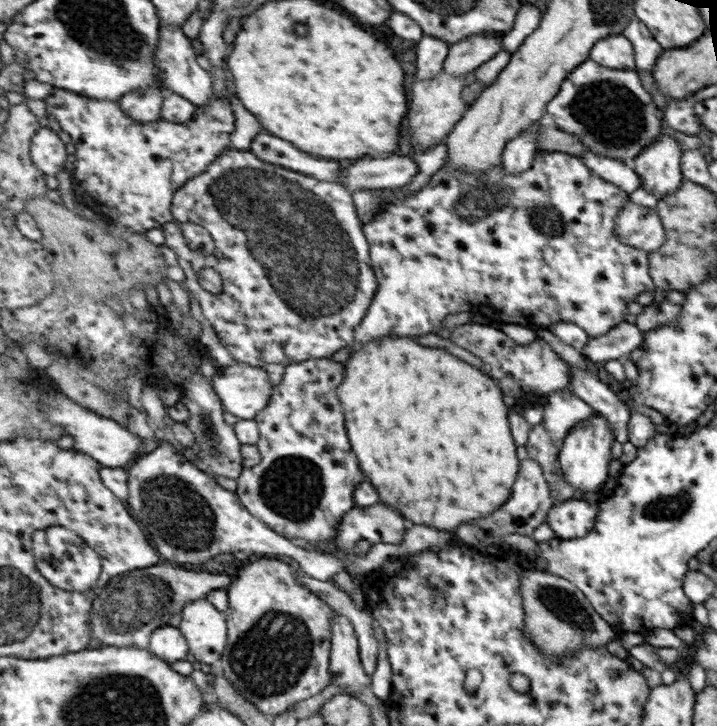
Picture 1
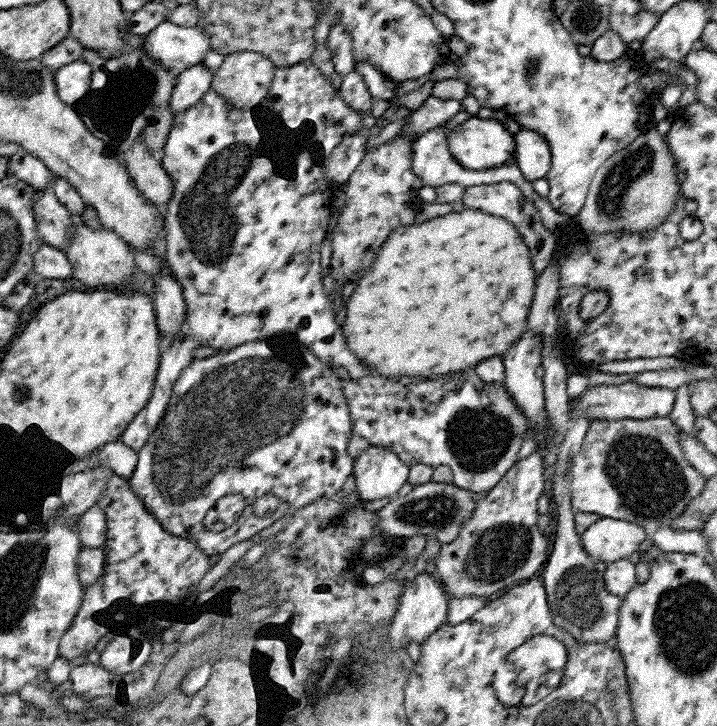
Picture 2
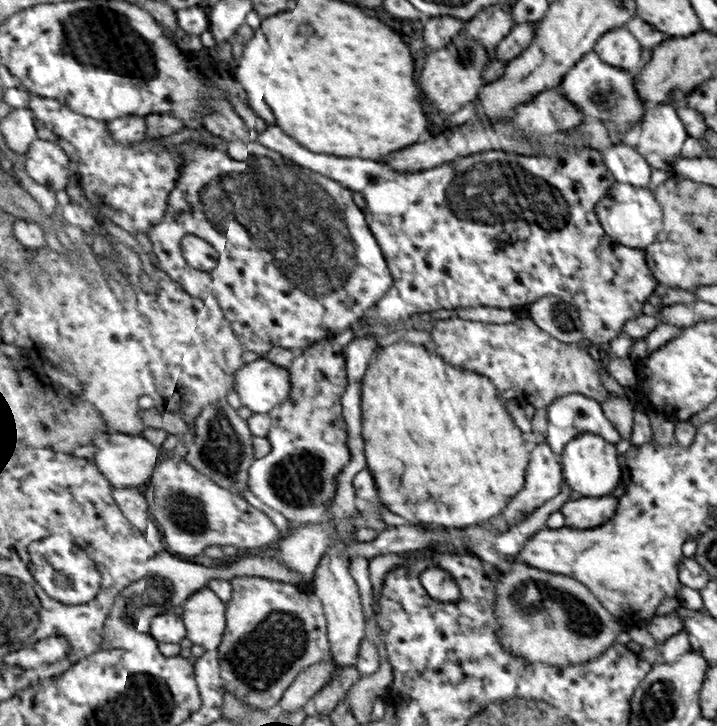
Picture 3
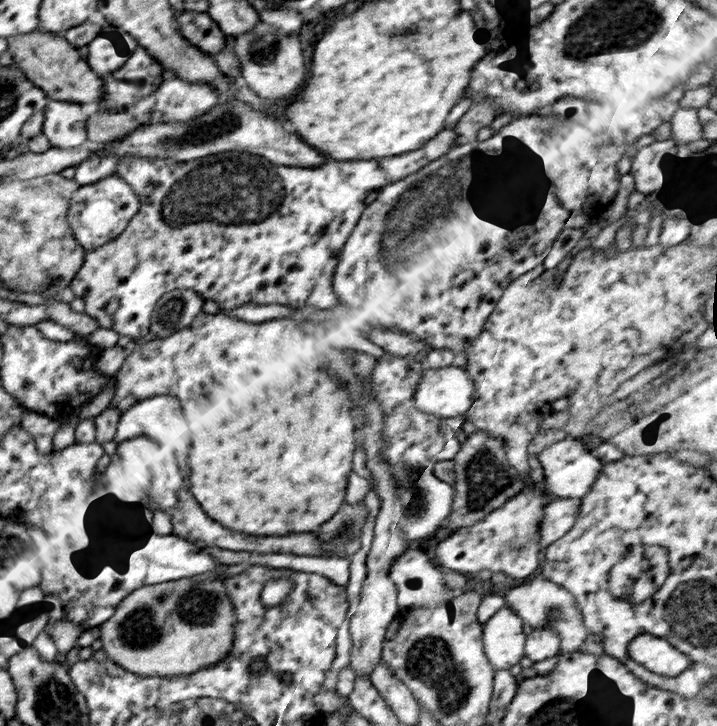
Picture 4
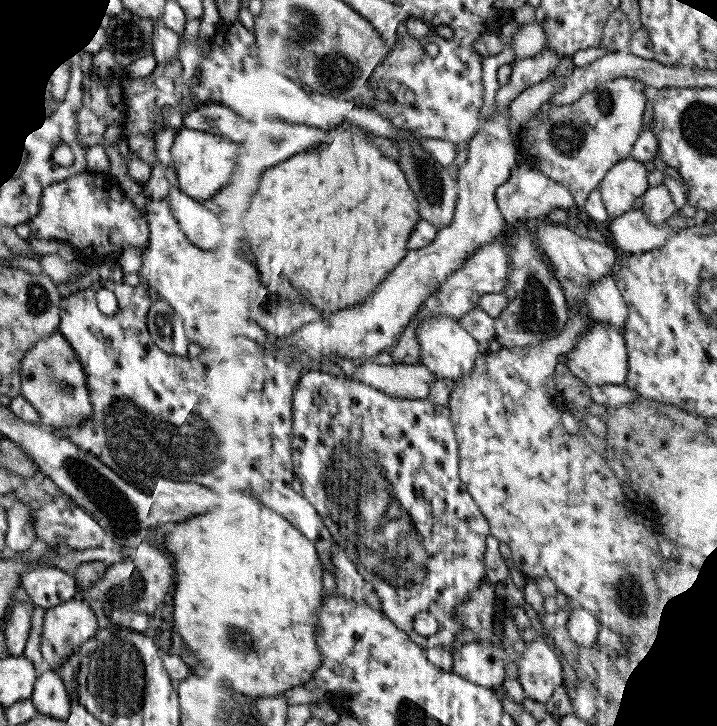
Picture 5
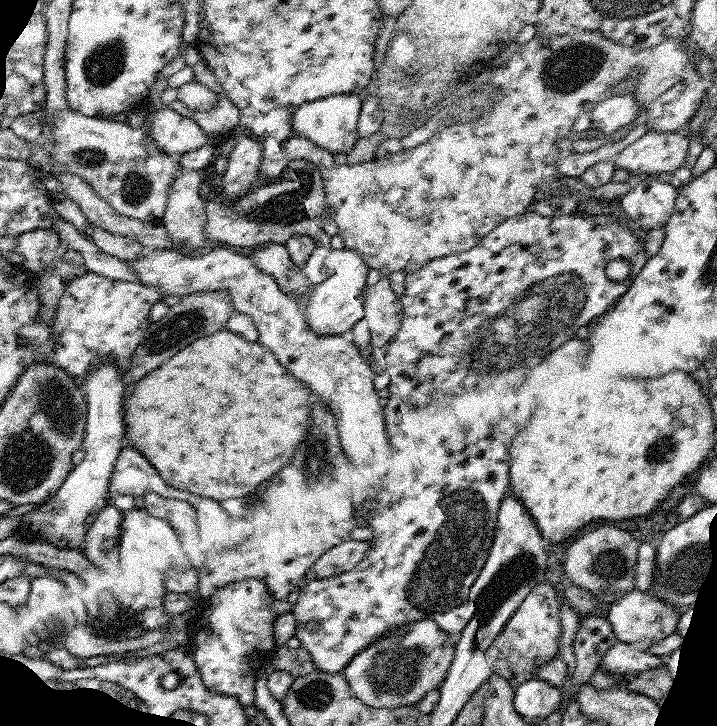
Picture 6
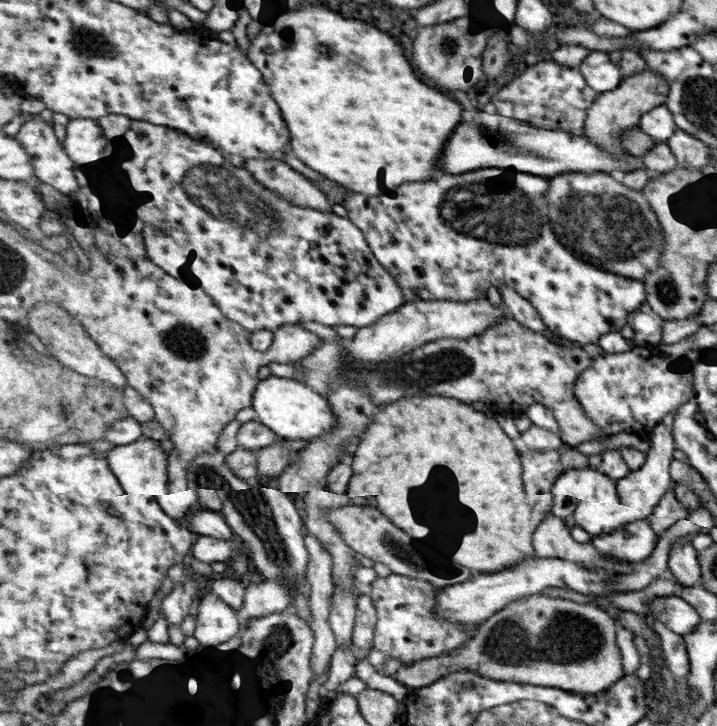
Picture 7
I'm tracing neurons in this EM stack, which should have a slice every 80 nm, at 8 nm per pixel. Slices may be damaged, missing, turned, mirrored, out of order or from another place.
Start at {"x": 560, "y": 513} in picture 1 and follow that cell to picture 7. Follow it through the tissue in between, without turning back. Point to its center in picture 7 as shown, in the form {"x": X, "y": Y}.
{"x": 636, "y": 542}

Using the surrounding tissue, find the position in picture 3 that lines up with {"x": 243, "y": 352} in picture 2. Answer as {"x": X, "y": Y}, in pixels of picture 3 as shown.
{"x": 362, "y": 237}

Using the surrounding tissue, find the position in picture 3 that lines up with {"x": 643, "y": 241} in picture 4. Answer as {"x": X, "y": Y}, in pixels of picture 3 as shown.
{"x": 61, "y": 238}

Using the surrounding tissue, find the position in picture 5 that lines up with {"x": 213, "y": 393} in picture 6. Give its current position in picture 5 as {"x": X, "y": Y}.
{"x": 359, "y": 202}

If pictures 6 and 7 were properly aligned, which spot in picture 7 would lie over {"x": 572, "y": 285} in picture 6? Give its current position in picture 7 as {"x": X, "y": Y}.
{"x": 195, "y": 181}

